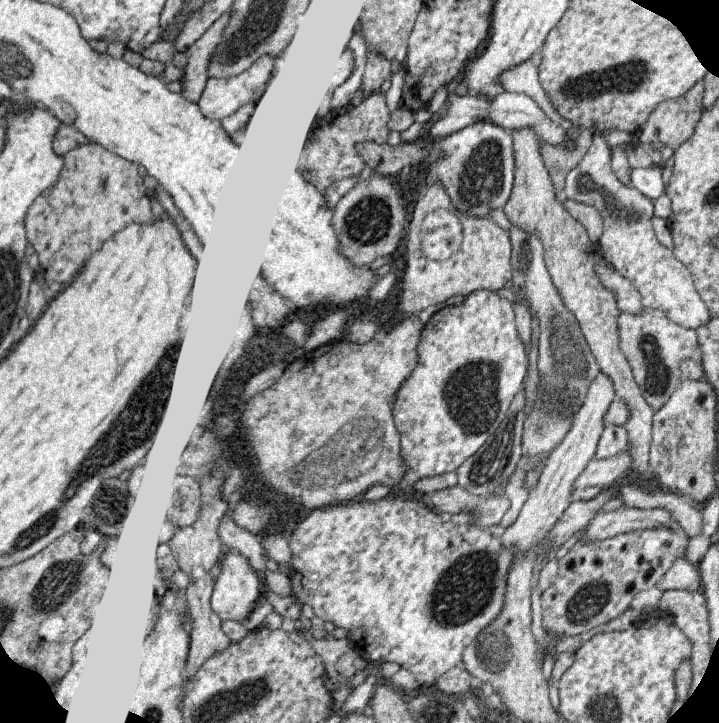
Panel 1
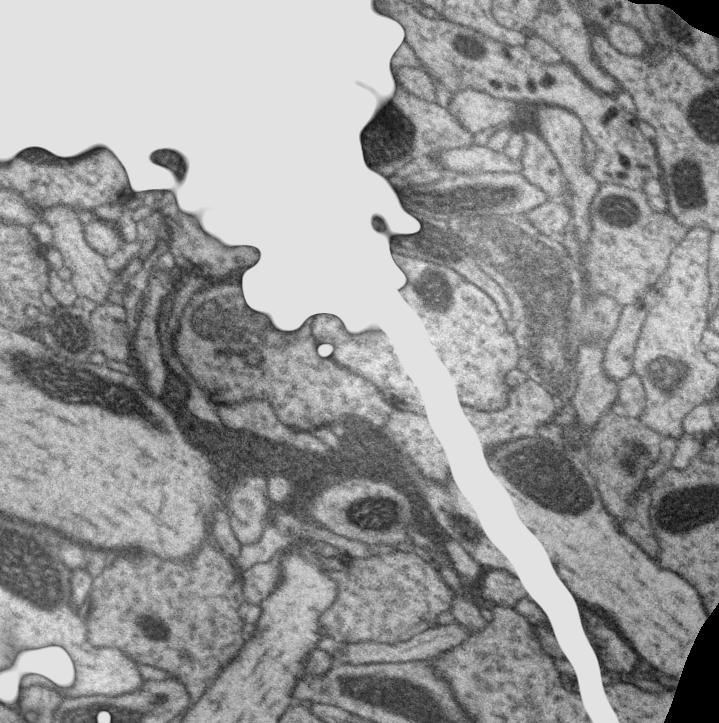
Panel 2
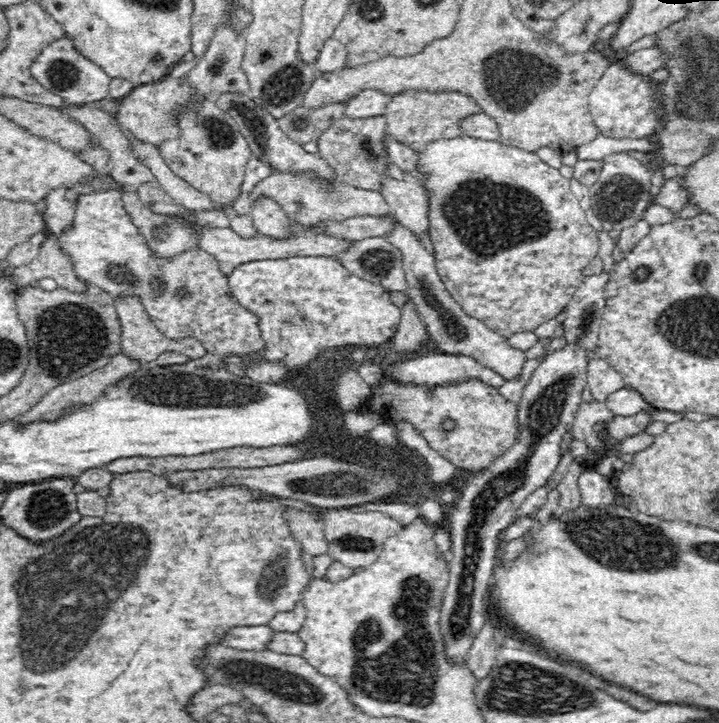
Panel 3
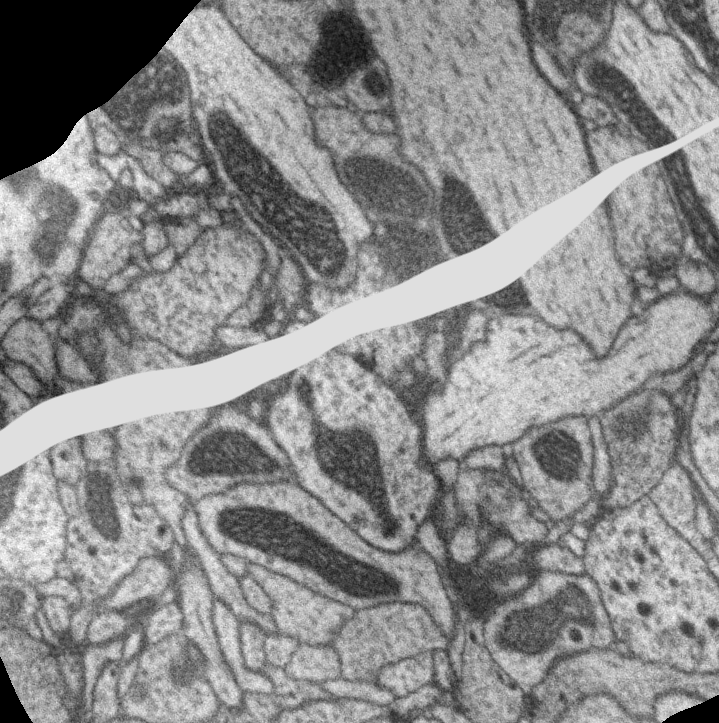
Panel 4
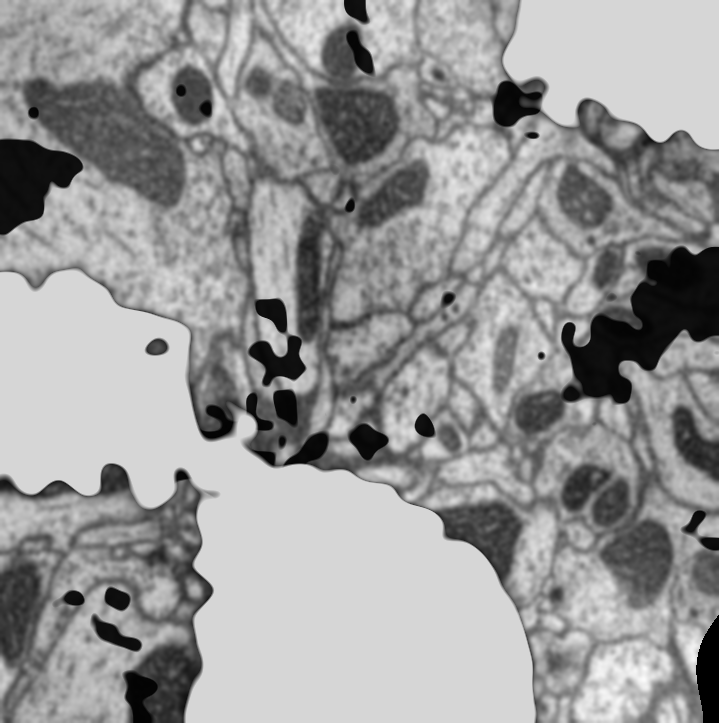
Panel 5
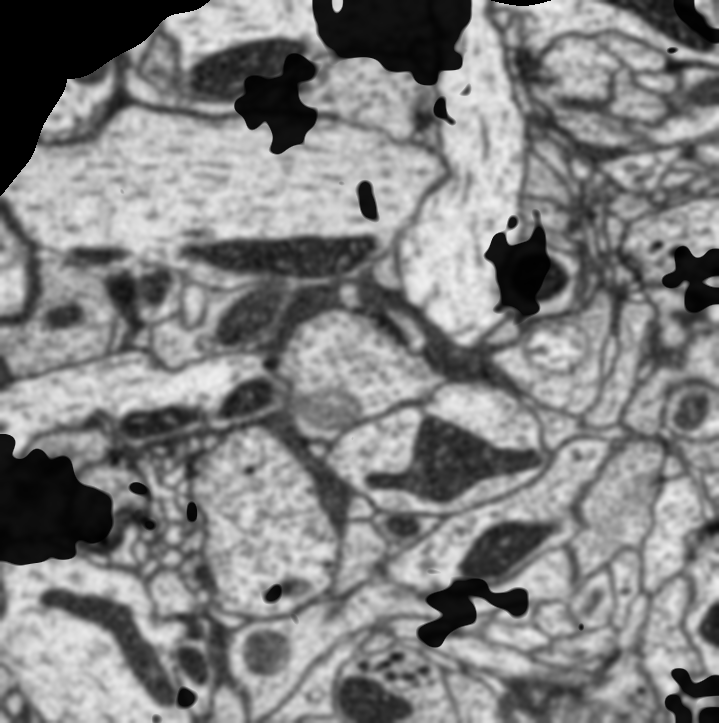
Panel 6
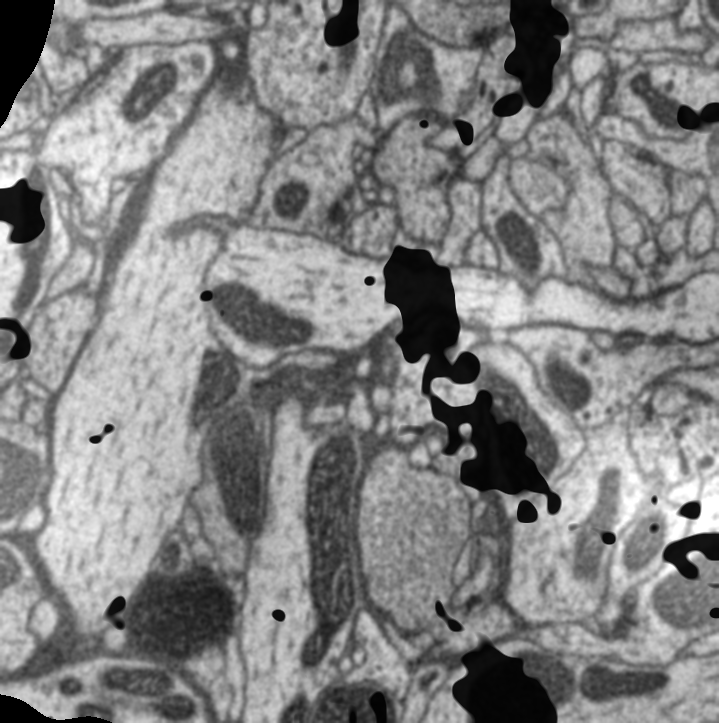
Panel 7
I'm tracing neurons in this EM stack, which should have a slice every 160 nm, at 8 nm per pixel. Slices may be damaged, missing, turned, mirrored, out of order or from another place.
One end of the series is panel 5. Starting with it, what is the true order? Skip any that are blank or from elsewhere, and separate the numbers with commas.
5, 3, 2, 1, 6, 4, 7

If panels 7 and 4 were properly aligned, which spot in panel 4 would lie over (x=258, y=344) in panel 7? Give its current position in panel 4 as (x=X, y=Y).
(x=487, y=335)

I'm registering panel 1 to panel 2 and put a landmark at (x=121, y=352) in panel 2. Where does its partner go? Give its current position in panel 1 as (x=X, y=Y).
(x=180, y=481)

